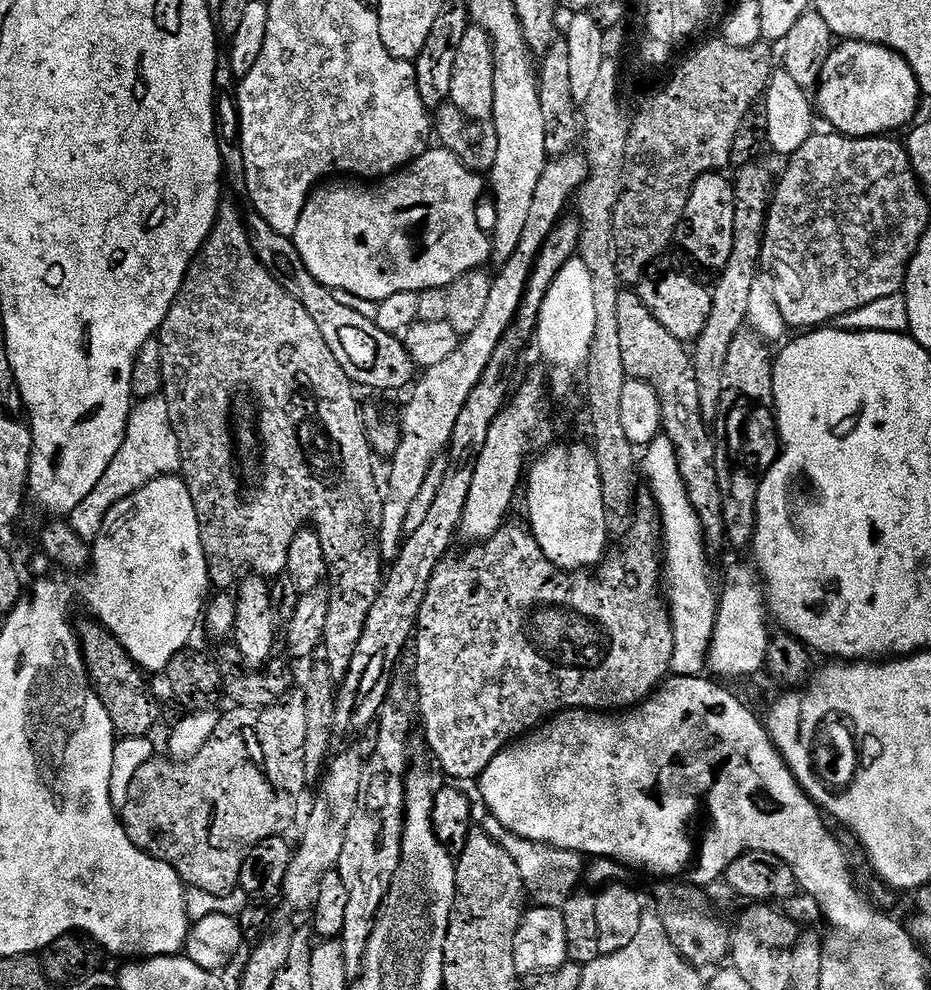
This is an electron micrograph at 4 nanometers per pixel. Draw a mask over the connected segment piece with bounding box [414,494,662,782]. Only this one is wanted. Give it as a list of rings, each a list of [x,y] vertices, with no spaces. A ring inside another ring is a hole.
[[[651,494],[637,495],[635,515],[631,519],[631,528],[622,540],[624,545],[621,546],[620,552],[614,553],[615,551],[613,551],[611,555],[609,555],[607,559],[595,569],[594,575],[596,575],[596,577],[592,577],[592,574],[589,574],[584,570],[578,572],[566,572],[562,568],[555,568],[546,558],[546,554],[542,554],[542,546],[538,546],[538,542],[533,538],[531,531],[529,531],[523,523],[521,523],[522,525],[512,523],[513,522],[505,523],[504,527],[498,529],[498,531],[496,531],[496,533],[488,540],[473,543],[471,547],[469,547],[472,549],[470,549],[469,552],[462,553],[461,556],[455,556],[455,554],[445,556],[444,561],[436,567],[434,574],[430,578],[430,586],[426,590],[426,598],[422,602],[420,613],[416,619],[416,631],[414,633],[414,648],[416,644],[416,696],[420,699],[420,720],[424,723],[424,740],[428,743],[428,748],[432,751],[433,758],[440,763],[441,770],[444,771],[446,775],[453,776],[453,778],[456,779],[453,781],[456,782],[464,782],[460,780],[475,781],[482,773],[484,773],[486,766],[490,766],[490,762],[493,758],[495,758],[503,748],[507,748],[513,740],[519,740],[521,736],[531,732],[533,728],[540,727],[545,720],[555,716],[556,713],[565,711],[562,707],[562,664],[564,664],[564,650],[566,650],[566,654],[570,654],[570,658],[566,658],[566,660],[570,660],[570,668],[576,668],[576,670],[584,670],[584,668],[586,668],[586,670],[600,670],[600,668],[604,668],[604,664],[608,662],[608,642],[606,642],[606,638],[608,638],[608,632],[610,632],[610,630],[608,630],[608,626],[606,626],[600,618],[596,618],[596,616],[608,616],[608,612],[616,612],[616,592],[632,592],[632,576],[640,578],[640,586],[636,586],[636,592],[652,592],[652,590],[654,590],[654,584],[662,584],[662,539],[660,515],[657,512],[655,499]]]

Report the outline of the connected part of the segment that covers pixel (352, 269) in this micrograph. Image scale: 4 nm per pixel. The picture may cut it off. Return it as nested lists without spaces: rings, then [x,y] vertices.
[[[436,146],[412,161],[406,168],[401,168],[399,172],[393,172],[390,176],[377,179],[375,182],[328,182],[317,187],[309,196],[302,214],[298,218],[298,230],[295,234],[296,249],[298,254],[302,254],[302,262],[318,278],[318,282],[329,290],[346,290],[350,294],[358,294],[358,298],[367,300],[382,301],[390,298],[390,294],[402,294],[403,292],[422,293],[431,288],[446,289],[449,284],[459,278],[460,275],[468,271],[483,269],[486,262],[492,260],[492,241],[489,233],[484,232],[480,225],[480,220],[476,217],[476,203],[480,200],[480,195],[486,192],[486,184],[482,181],[481,173],[471,172],[454,154],[447,149]]]

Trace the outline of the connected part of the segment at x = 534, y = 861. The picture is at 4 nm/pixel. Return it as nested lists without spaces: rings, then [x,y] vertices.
[[[491,814],[485,815],[482,830],[504,847],[510,854],[510,858],[514,858],[514,862],[518,862],[525,893],[531,899],[533,896],[536,899],[533,901],[539,907],[561,909],[573,892],[581,887],[582,877],[586,872],[586,860],[581,853],[552,848],[549,844],[539,844],[522,838],[518,834],[514,834],[502,822],[498,822],[498,818],[494,818]]]

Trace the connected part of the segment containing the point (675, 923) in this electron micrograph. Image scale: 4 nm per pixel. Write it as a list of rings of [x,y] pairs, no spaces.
[[[662,880],[658,883],[660,884],[654,890],[652,906],[656,916],[662,919],[666,934],[680,956],[698,970],[721,965],[720,962],[731,955],[732,932],[722,922],[711,900],[704,893],[707,891],[697,885],[676,880]]]

